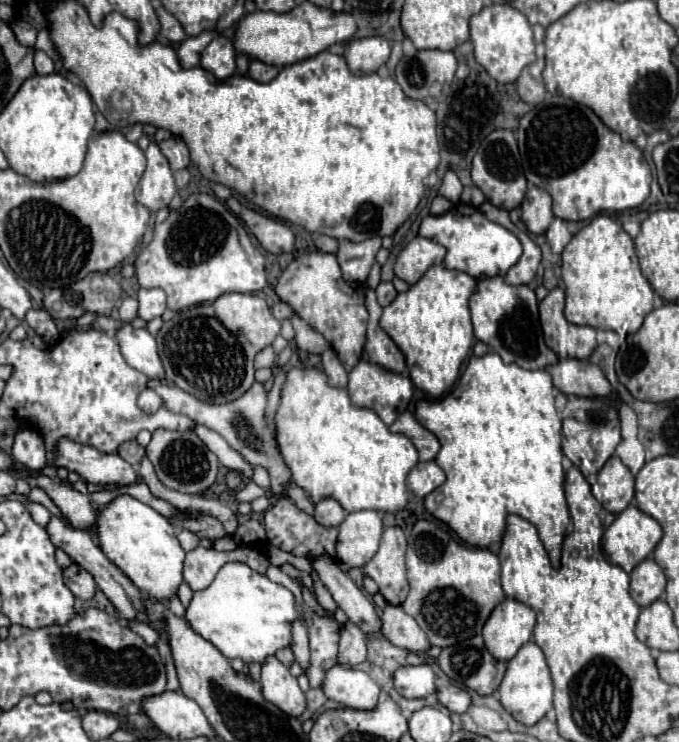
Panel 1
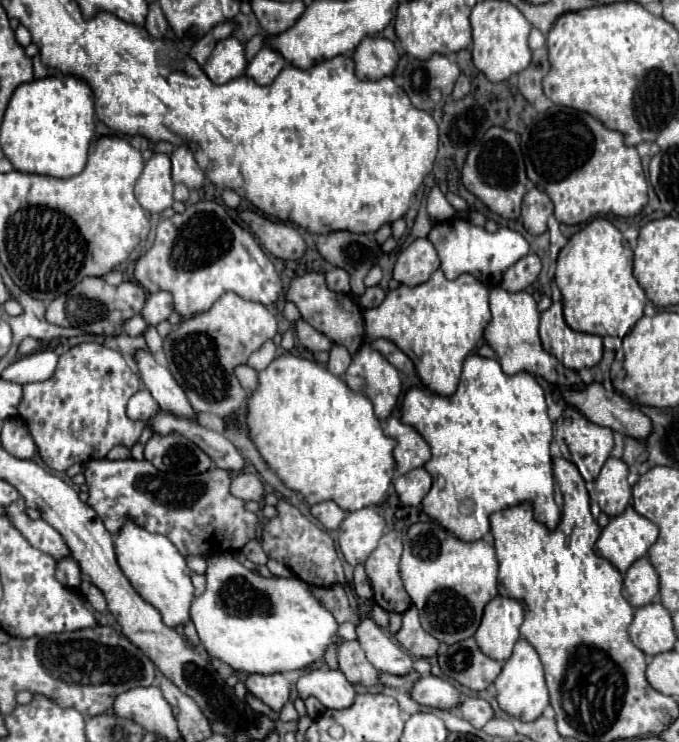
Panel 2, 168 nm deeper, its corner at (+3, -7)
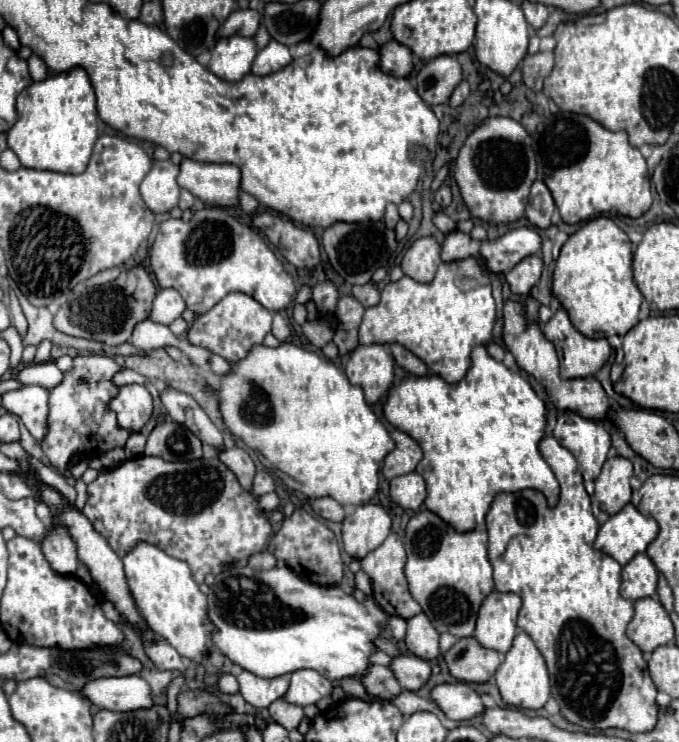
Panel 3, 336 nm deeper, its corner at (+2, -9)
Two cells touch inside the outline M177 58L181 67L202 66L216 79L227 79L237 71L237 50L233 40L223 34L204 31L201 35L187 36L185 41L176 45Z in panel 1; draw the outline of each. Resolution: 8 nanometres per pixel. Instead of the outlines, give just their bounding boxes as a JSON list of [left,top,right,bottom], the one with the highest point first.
[[176,31,217,68],[199,34,237,79]]

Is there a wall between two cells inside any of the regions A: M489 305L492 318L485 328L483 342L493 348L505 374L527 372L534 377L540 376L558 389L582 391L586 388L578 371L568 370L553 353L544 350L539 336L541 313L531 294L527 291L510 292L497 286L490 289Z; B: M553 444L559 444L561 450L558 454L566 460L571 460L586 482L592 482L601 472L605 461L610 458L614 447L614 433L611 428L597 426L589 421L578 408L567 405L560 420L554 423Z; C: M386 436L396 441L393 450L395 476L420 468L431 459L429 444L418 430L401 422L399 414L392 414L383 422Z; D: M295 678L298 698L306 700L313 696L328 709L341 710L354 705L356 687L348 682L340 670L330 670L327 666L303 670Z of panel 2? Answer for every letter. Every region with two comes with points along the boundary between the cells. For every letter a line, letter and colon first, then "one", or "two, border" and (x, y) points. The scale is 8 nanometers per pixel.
A: one
B: one
C: one
D: one

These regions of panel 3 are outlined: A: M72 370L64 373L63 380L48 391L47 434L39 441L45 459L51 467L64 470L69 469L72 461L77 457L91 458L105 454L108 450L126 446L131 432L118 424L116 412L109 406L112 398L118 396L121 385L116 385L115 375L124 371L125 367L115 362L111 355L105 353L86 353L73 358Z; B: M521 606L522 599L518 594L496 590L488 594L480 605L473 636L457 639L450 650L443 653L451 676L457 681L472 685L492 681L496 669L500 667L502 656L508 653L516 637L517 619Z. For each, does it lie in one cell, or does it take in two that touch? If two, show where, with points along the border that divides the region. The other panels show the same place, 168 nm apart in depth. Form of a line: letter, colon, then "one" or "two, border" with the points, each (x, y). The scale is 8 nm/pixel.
A: one
B: two, border (472, 637), (484, 647), (497, 651), (502, 655)

